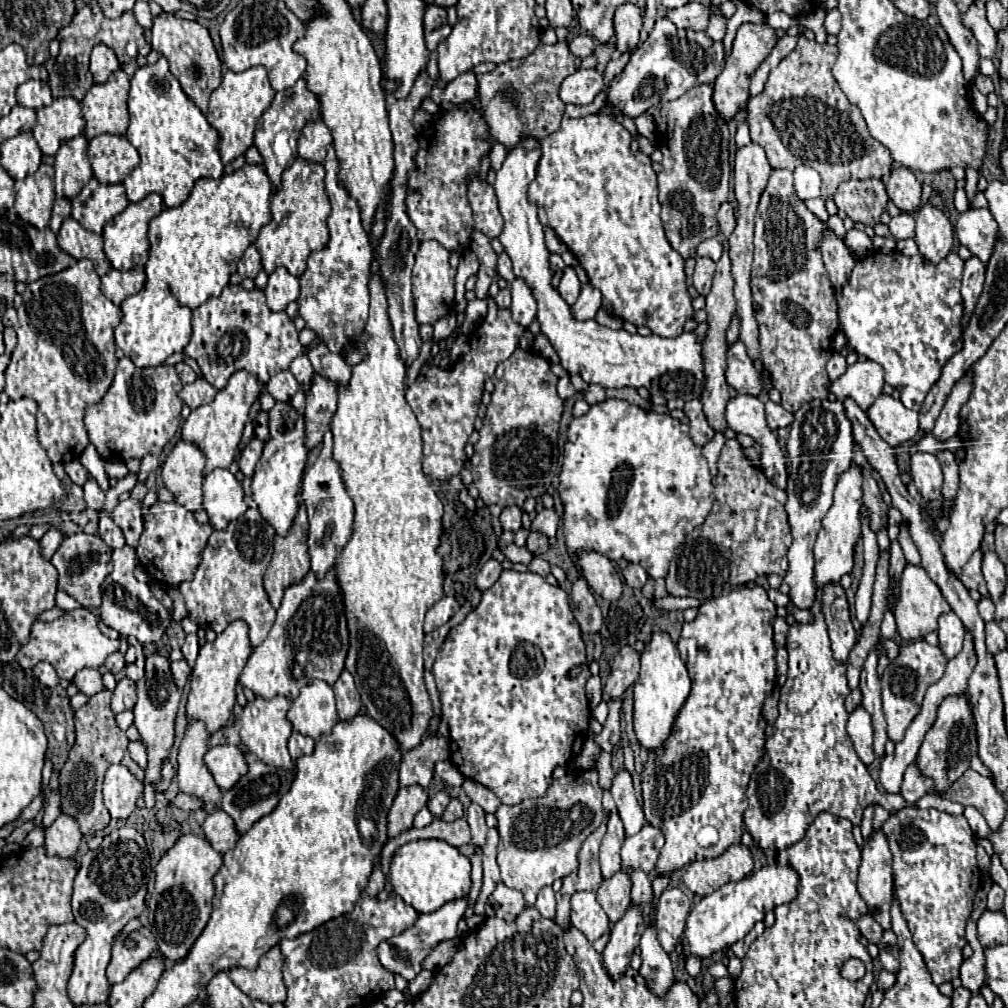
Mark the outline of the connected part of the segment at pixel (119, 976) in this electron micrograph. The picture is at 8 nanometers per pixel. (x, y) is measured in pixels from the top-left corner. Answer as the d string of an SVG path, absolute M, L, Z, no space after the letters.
M142 927L134 933L120 933L112 945L112 959L106 969L108 981L122 983L136 967L140 967L148 957L156 957L156 939Z

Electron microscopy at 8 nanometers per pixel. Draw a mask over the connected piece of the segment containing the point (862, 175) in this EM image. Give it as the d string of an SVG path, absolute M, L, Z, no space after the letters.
M798 33L798 43L790 55L786 55L778 67L770 71L766 87L760 95L748 101L748 127L752 143L758 143L766 149L768 161L774 169L790 169L798 165L806 165L816 169L822 175L822 197L832 197L836 187L846 179L868 179L868 177L882 177L892 169L890 151L876 141L866 127L866 121L856 105L852 105L842 89L838 87L832 67L836 63L838 49L834 45L820 45L814 39L806 39Z

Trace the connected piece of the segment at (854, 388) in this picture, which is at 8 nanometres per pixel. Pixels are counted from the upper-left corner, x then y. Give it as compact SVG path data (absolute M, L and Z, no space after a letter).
M856 361L848 365L846 373L832 381L828 389L836 395L836 399L854 399L860 409L868 409L882 393L884 385L884 369L874 361Z

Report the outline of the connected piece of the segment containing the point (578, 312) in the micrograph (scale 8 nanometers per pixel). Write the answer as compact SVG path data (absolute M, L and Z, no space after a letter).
M582 287L580 291L580 297L576 299L576 303L570 307L572 309L572 317L576 321L588 321L588 319L594 319L594 315L598 313L602 305L602 293L596 289L596 287Z

